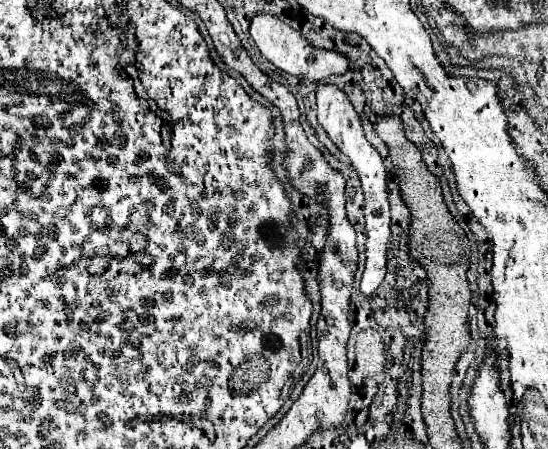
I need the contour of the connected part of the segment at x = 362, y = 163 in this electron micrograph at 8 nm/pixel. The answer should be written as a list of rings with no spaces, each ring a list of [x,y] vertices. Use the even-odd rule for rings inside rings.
[[[319,84],[315,96],[317,96],[319,124],[329,134],[329,138],[335,142],[335,146],[343,154],[347,154],[347,158],[351,160],[353,168],[357,170],[357,174],[361,178],[361,186],[365,192],[363,210],[365,210],[365,228],[367,228],[367,244],[365,244],[367,262],[365,262],[365,274],[363,274],[359,290],[361,290],[361,294],[369,296],[379,288],[379,284],[385,278],[385,260],[387,260],[387,248],[389,248],[389,240],[391,240],[391,208],[389,208],[389,194],[387,194],[387,174],[385,174],[381,156],[365,138],[361,118],[355,112],[353,104],[349,102],[347,94],[343,90],[339,90],[335,84]]]

